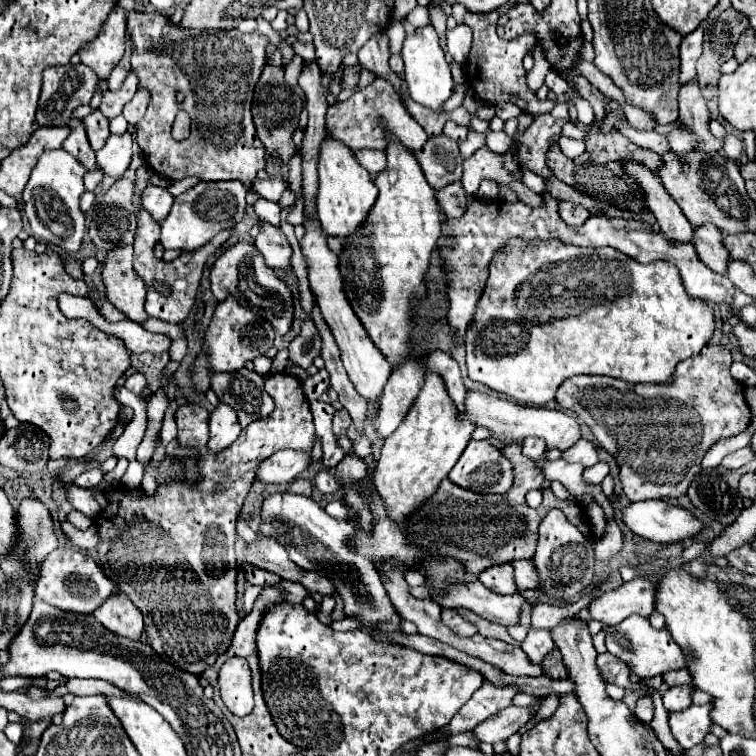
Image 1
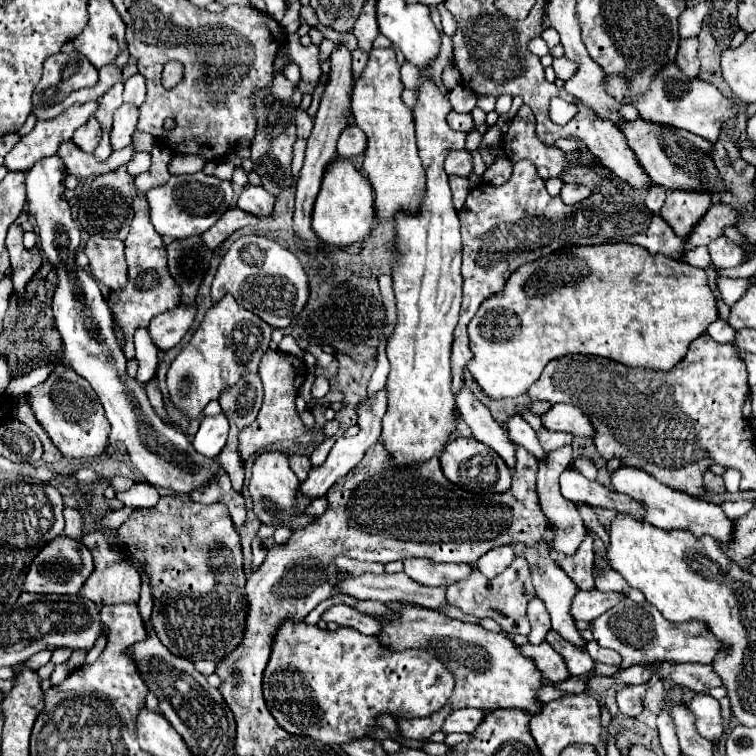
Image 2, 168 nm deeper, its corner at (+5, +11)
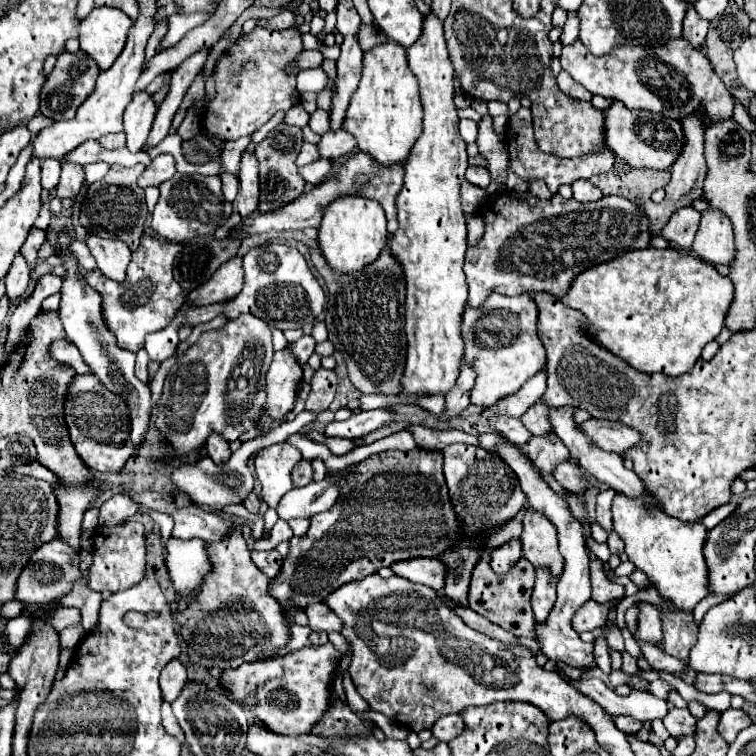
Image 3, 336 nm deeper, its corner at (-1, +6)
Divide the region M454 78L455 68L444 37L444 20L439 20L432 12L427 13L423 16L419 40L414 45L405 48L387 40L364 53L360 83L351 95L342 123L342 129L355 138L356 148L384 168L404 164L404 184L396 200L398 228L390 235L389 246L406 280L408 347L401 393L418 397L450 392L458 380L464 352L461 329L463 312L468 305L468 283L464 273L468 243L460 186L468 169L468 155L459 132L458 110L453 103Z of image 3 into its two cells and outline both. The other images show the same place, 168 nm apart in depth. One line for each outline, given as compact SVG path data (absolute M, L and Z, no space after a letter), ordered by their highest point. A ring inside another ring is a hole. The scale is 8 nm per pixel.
M427 13L423 16L422 32L420 33L419 40L415 41L414 45L406 48L407 60L411 71L415 74L416 80L419 80L420 90L420 101L424 109L424 116L422 121L421 135L418 137L418 141L415 141L413 147L411 147L410 156L404 164L404 184L401 189L399 196L396 200L398 228L395 230L395 234L389 237L389 246L392 257L395 257L401 265L404 272L404 280L406 280L406 337L408 342L407 357L405 362L405 370L403 372L402 390L401 393L404 395L424 396L440 394L445 395L455 386L455 381L458 380L459 370L462 367L462 359L464 352L464 339L461 334L462 329L462 316L463 312L468 305L468 283L466 281L466 275L464 273L464 259L468 248L467 243L467 226L465 220L465 214L462 208L462 199L460 195L461 183L465 180L466 170L468 169L466 143L461 138L459 132L460 119L457 114L457 108L455 107L454 95L456 93L454 89L454 78L456 78L455 68L452 66L452 60L450 59L449 50L447 49L446 39L444 37L444 20L439 20L435 14Z
M387 40L365 52L360 83L351 95L342 123L342 129L355 138L356 148L384 168L405 164L411 147L421 135L423 116L419 80L409 67L406 48Z

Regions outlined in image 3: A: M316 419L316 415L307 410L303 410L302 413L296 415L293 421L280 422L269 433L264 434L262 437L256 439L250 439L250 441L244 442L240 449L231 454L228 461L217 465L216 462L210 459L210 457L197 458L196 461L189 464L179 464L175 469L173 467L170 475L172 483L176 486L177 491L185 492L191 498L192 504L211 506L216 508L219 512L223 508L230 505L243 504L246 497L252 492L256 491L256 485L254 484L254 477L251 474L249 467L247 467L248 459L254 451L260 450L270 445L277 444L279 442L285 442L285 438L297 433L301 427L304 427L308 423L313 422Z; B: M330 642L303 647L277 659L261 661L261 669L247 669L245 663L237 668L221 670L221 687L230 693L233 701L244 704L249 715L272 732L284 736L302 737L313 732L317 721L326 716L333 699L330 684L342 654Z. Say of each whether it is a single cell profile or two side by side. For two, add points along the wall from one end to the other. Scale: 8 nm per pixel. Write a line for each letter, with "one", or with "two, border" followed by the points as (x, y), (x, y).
A: one
B: one

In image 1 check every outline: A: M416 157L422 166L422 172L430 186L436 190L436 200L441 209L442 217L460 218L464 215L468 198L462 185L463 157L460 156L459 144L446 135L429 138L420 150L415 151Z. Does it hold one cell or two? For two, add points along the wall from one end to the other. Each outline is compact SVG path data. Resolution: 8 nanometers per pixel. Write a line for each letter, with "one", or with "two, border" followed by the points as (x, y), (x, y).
A: two, border (460, 181), (450, 182), (436, 190)

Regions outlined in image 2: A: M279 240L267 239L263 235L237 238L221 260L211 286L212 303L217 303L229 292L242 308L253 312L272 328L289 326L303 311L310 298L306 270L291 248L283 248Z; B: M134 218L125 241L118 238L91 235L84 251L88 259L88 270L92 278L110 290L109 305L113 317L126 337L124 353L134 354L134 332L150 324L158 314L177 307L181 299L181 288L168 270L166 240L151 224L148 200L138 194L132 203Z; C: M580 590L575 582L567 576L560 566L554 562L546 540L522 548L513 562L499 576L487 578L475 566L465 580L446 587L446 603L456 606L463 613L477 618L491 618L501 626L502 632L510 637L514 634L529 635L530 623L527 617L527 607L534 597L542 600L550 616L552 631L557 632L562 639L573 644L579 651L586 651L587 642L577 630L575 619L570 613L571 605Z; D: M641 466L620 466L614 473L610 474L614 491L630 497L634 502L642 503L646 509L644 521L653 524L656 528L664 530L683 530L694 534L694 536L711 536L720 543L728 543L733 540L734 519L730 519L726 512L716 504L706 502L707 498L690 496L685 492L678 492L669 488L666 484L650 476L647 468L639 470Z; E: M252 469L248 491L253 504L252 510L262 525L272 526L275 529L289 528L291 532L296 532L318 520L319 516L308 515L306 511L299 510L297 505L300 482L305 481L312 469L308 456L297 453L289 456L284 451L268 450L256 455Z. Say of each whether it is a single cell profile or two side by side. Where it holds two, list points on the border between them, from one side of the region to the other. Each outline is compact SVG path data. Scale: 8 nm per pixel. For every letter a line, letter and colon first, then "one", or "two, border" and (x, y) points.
A: one
B: two, border (124, 241), (123, 253), (128, 278), (123, 287), (111, 293)
C: two, border (522, 553), (529, 567), (530, 578), (536, 596)
D: one
E: two, border (289, 456), (287, 458), (288, 466), (299, 483)

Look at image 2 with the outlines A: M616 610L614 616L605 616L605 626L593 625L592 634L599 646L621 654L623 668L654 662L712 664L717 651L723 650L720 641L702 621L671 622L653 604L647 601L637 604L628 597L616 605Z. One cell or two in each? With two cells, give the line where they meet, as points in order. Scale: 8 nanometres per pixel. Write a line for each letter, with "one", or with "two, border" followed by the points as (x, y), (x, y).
A: one

